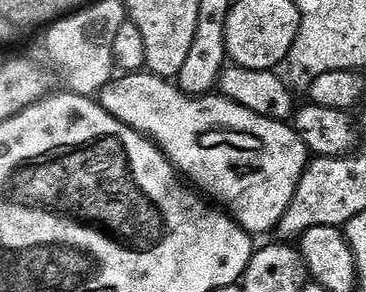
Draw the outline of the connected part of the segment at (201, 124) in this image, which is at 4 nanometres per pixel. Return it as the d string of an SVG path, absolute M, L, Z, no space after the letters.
M150 72L116 77L98 92L97 101L121 125L150 138L184 179L192 178L196 182L194 185L208 199L216 198L211 200L252 236L263 234L266 230L274 231L278 227L309 165L306 144L287 122L274 122L272 118L257 116L249 112L249 108L241 108L222 96L190 96L183 93L178 85Z

